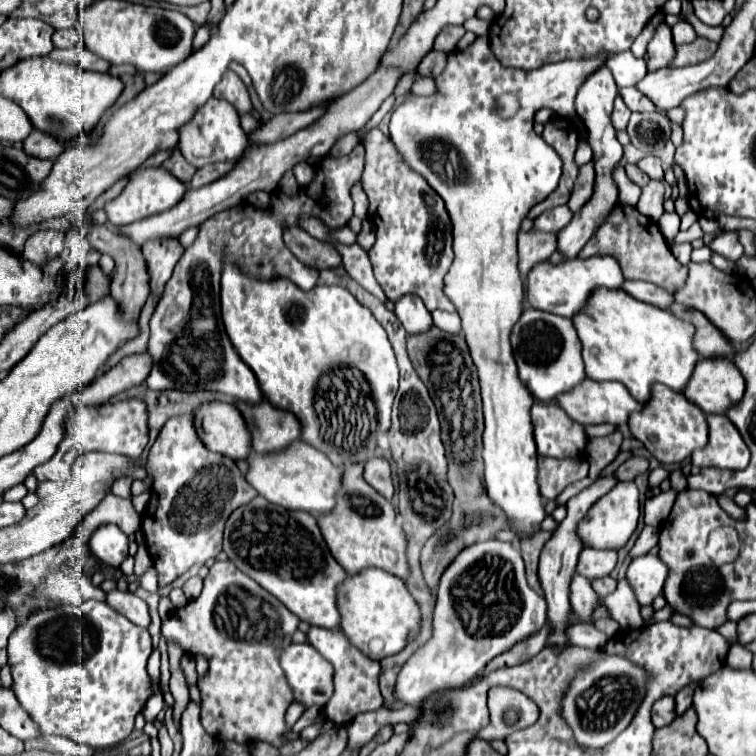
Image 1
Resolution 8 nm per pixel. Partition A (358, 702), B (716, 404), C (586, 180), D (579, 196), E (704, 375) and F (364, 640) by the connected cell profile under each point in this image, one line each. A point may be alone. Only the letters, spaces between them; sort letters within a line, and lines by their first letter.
A
B E
C D
F

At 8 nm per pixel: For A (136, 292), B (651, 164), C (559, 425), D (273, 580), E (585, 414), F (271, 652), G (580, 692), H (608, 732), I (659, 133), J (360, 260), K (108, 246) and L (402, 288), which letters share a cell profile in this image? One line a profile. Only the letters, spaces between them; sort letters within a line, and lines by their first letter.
A K
B
C
D
E
F
G H
I
J
L

